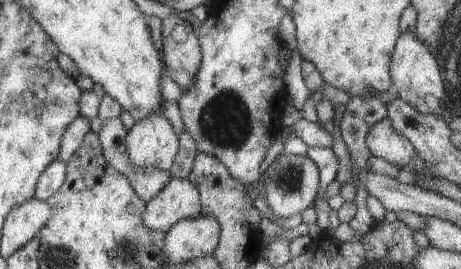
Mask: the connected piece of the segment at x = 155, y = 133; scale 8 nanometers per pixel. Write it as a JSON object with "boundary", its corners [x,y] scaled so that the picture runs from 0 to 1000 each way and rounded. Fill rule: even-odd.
{"boundary":[[[351,420],[312,431],[271,509],[278,591],[299,625],[369,632],[386,580],[386,506]]]}

